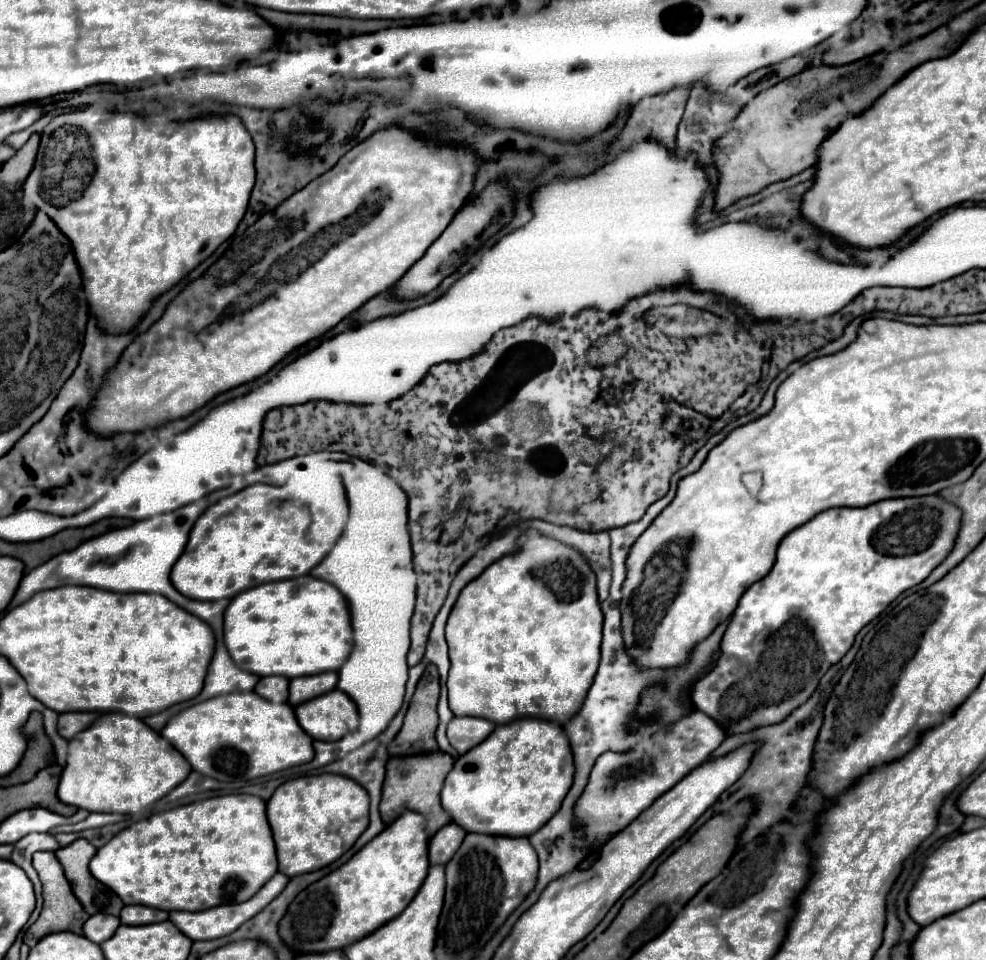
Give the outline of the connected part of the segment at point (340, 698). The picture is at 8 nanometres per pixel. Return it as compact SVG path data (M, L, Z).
M339 688L295 706L295 716L303 730L315 740L339 740L357 728L355 702Z

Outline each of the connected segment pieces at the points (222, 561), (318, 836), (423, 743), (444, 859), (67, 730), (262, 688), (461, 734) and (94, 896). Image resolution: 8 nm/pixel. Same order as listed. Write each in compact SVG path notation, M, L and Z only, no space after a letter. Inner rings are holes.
M341 476L315 478L313 484L253 484L209 506L171 570L173 586L193 600L221 600L265 582L309 574L333 548L349 516ZM279 504L281 512L275 514L273 506Z
M315 774L281 784L267 802L279 872L293 878L341 858L369 824L369 796L361 784L341 774Z
M427 666L407 708L403 728L395 736L399 754L423 754L437 750L437 698L439 672L435 666Z
M455 822L441 828L429 842L429 862L431 864L447 864L453 854L459 850L465 838L465 830L459 828Z
M65 712L65 714L59 714L57 732L65 740L71 740L75 734L79 734L83 728L87 728L97 716L99 716L97 712Z
M265 676L257 682L255 692L271 702L287 702L289 680L285 676Z
M455 716L447 728L447 738L451 746L459 752L465 754L473 746L481 744L491 732L495 724L483 718L473 718L473 716Z
M83 838L75 840L73 844L59 848L55 854L65 870L67 880L71 882L71 888L79 902L83 904L87 914L113 914L119 916L123 902L115 892L111 892L105 884L95 880L89 872L89 862L95 856L95 846Z

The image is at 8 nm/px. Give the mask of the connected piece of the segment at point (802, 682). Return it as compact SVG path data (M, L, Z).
M933 494L933 496L903 498L903 500L881 500L879 504L869 504L867 508L833 508L833 510L821 512L819 516L811 518L803 526L799 526L793 532L789 532L779 544L777 560L775 560L771 572L763 580L759 580L753 586L749 586L747 592L741 596L739 606L733 612L731 624L727 626L725 636L721 640L721 658L719 658L717 666L707 676L699 678L693 684L691 700L693 700L695 708L699 708L701 712L705 712L713 720L717 720L727 730L729 736L781 722L787 714L791 714L797 706L801 706L813 694L813 690L817 688L821 676L831 668L831 664L837 664L847 654L847 650L853 646L855 636L859 634L859 630L863 626L867 626L873 618L877 618L899 594L903 594L905 590L921 584L933 572L933 568L937 568L949 556L949 552L955 546L957 534L959 534L959 516L961 516L961 512L959 512L959 508L955 508L955 504L947 504L947 500L943 500L939 494Z

